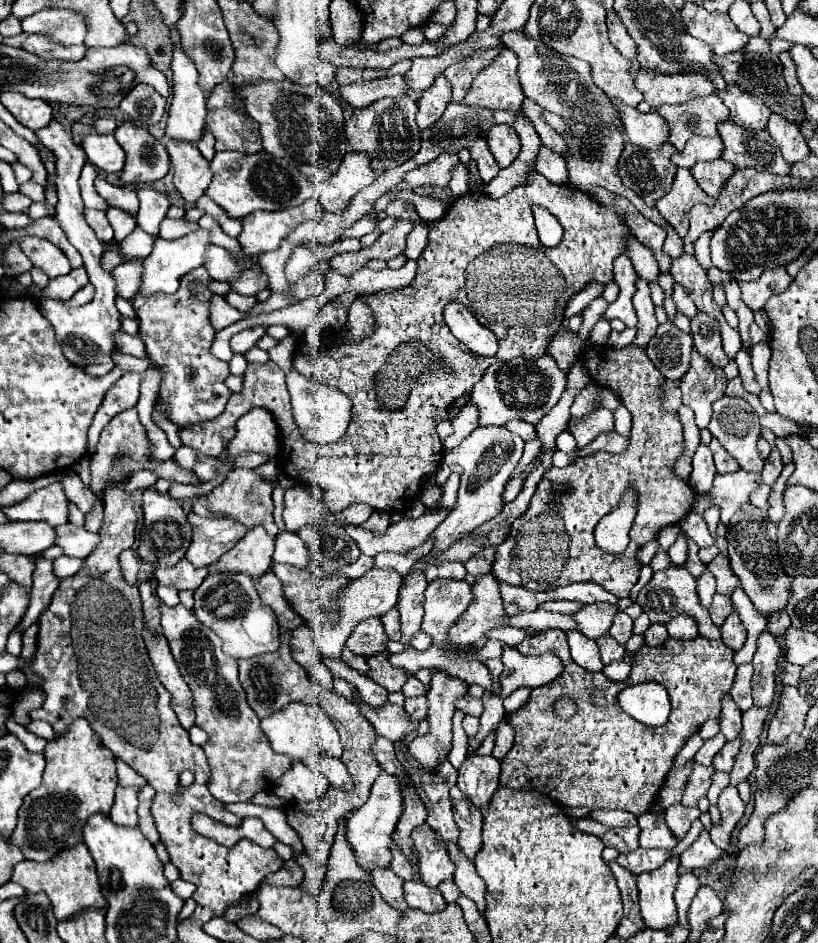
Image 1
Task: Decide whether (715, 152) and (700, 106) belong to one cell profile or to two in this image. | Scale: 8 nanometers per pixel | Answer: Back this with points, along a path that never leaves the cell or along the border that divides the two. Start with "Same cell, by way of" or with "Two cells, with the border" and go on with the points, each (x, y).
Two cells, with the border (677, 151), (682, 151), (685, 148), (687, 141), (689, 141), (689, 139), (693, 135), (717, 136), (718, 134)

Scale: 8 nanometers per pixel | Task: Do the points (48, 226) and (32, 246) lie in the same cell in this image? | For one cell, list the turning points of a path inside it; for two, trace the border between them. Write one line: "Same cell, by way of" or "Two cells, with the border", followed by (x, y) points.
Two cells, with the border (26, 236), (42, 237), (57, 245), (65, 253), (73, 268)

